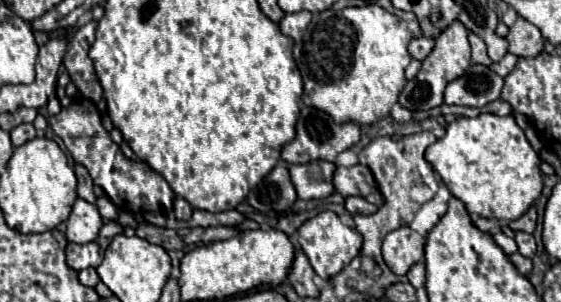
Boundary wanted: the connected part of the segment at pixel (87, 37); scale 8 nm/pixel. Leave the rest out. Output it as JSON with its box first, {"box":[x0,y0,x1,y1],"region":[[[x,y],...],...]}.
{"box":[63,20,103,102],"region":[[[91,20],[73,34],[73,38],[69,40],[63,64],[65,64],[73,84],[79,88],[79,92],[87,100],[99,102],[103,96],[103,88],[95,74],[93,62],[89,58],[89,48],[95,42],[95,30],[97,30],[97,22]]]}

